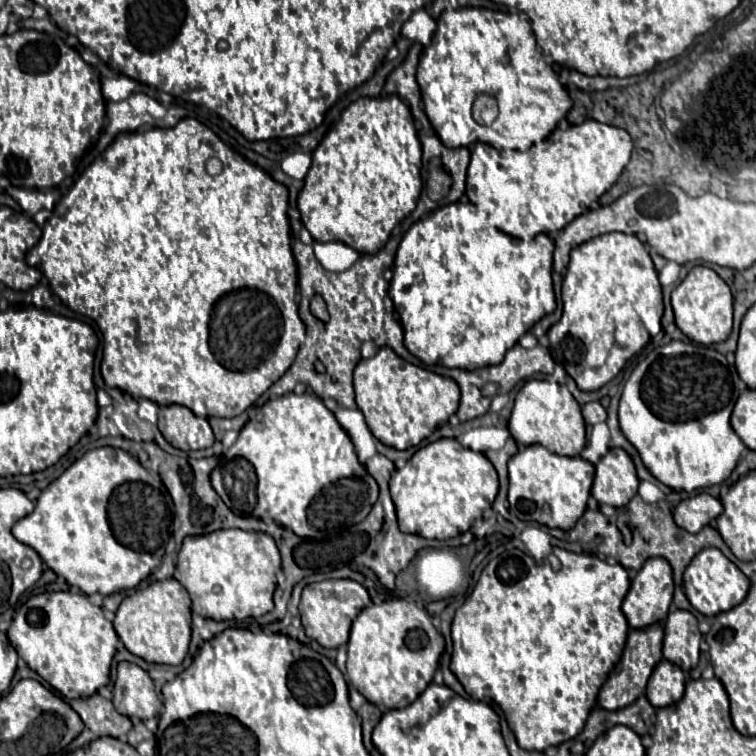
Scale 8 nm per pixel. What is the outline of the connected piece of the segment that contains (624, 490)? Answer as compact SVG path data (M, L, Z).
M609 449L609 453L595 465L595 481L591 495L599 505L623 507L637 493L637 473L631 457L623 449Z

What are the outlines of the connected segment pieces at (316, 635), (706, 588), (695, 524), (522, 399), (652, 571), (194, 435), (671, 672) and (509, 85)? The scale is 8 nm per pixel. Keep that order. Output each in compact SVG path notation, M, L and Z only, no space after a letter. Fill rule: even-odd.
M327 579L321 583L311 583L303 589L299 603L299 616L303 621L305 635L315 639L323 647L339 647L349 639L349 629L357 613L371 605L369 593L363 585L351 579Z
M709 547L699 551L693 561L689 563L689 567L685 569L683 575L683 585L685 585L685 595L689 599L689 603L703 613L705 617L717 615L721 611L729 611L733 609L737 603L741 603L749 591L749 579L737 569L735 563L731 563L719 549Z
M699 493L691 499L681 501L675 507L673 517L681 529L685 529L689 533L697 533L705 525L709 525L713 519L717 519L721 515L721 511L723 511L723 505L719 499L715 499L707 493Z
M531 379L519 389L513 413L509 417L509 431L517 443L521 445L539 443L555 455L577 457L585 447L585 421L581 415L581 407L573 399L569 389L555 381Z
M647 559L631 581L631 589L627 597L623 599L623 613L631 627L641 629L641 627L663 621L669 613L671 599L673 599L673 571L669 567L669 561L667 559Z
M183 405L159 409L159 431L167 443L183 451L208 448L215 441L208 419L191 413Z
M663 659L653 669L645 695L653 707L661 709L661 707L667 707L669 703L677 703L677 699L681 699L683 695L683 689L685 689L683 671L677 665Z
M463 7L441 13L431 45L421 51L417 83L421 87L425 115L445 147L469 147L477 141L483 141L493 147L527 151L531 145L543 141L573 105L558 74L543 61L543 55L537 51L531 25L517 13L501 13L477 7ZM481 93L493 95L499 105L499 115L489 127L475 123L471 115L473 101Z

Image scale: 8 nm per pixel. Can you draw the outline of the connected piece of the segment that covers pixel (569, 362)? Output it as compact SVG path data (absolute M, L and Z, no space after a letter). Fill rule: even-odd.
M605 233L575 247L561 299L563 317L549 329L547 337L555 363L575 379L581 391L601 389L661 331L662 287L645 245L635 235Z

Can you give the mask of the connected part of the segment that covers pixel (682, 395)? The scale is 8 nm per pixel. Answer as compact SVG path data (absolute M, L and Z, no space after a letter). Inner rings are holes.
M671 341L667 345L655 347L633 369L619 399L619 427L627 441L639 451L641 461L649 469L649 473L663 485L687 493L719 485L731 475L745 449L743 441L729 425L733 405L743 387L745 385L739 379L735 367L729 365L725 355L721 355L713 347Z

